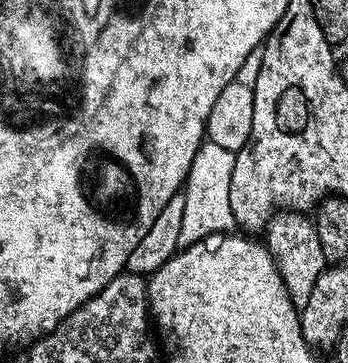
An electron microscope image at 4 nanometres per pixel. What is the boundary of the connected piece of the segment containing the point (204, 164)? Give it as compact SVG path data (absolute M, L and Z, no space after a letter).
M205 140L196 152L194 163L182 190L186 208L182 210L182 231L178 234L181 247L193 245L215 233L227 234L237 228L234 211L230 211L230 175L234 175L236 155L218 147L218 143Z

